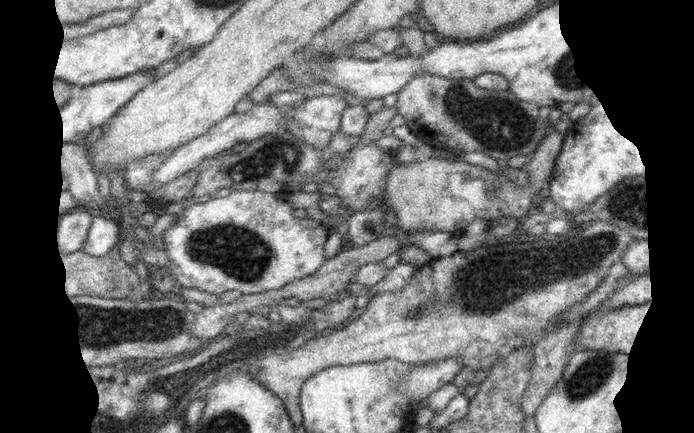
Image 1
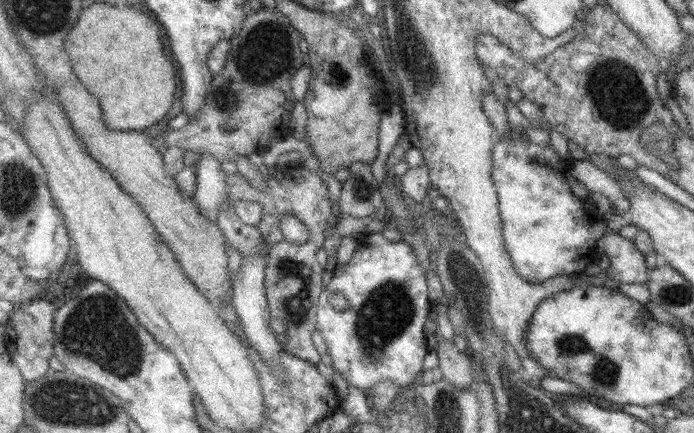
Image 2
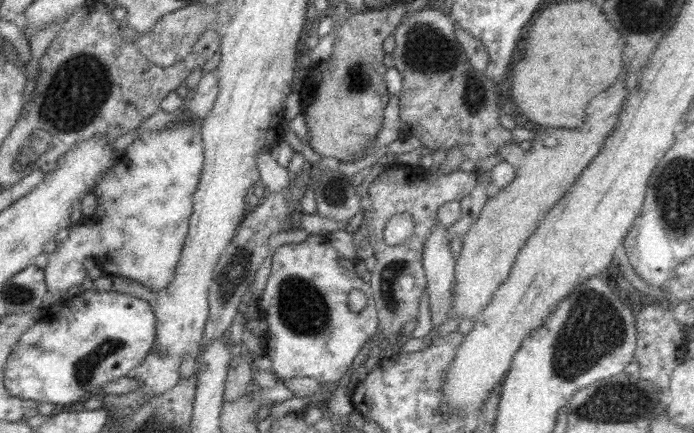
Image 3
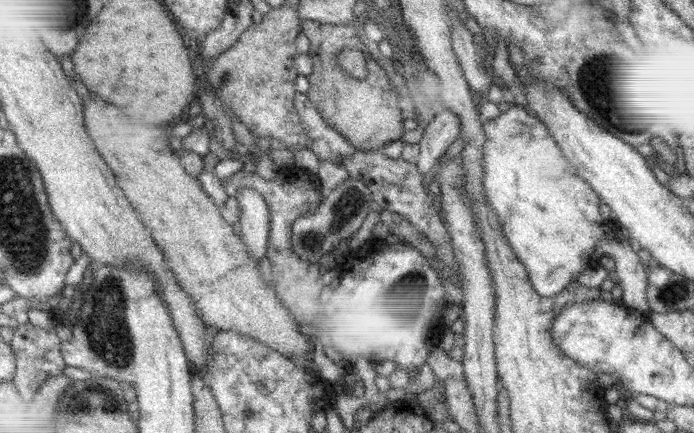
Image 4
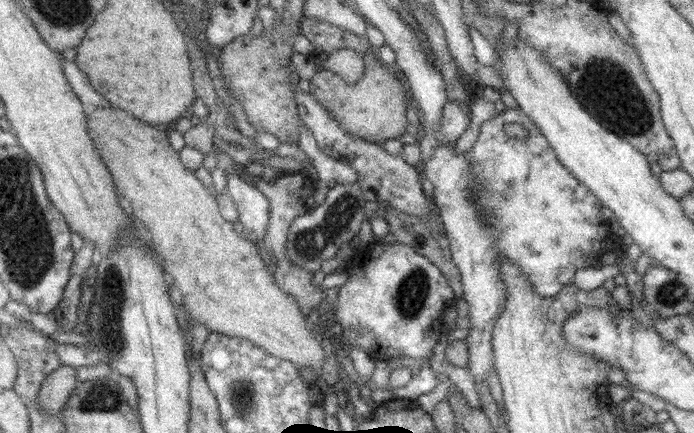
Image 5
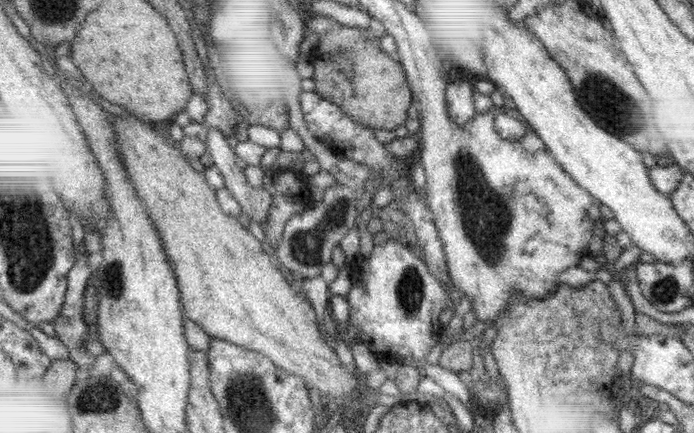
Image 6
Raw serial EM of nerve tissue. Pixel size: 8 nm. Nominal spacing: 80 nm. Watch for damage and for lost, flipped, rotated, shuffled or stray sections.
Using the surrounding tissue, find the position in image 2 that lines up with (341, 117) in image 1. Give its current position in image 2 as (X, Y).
(250, 222)

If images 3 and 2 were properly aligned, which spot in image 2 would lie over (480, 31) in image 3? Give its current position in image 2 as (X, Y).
(213, 31)

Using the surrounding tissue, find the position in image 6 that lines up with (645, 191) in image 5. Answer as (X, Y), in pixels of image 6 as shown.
(640, 187)

